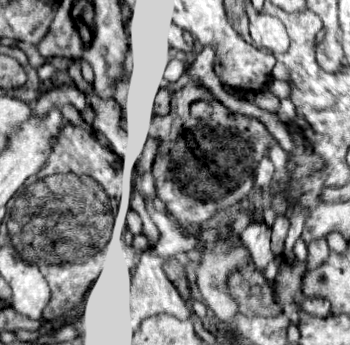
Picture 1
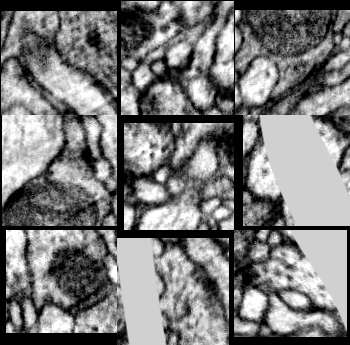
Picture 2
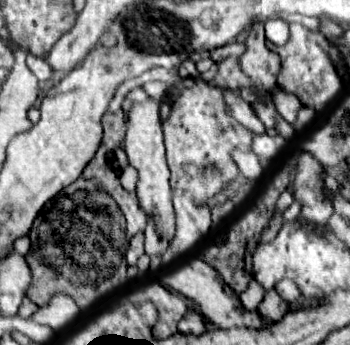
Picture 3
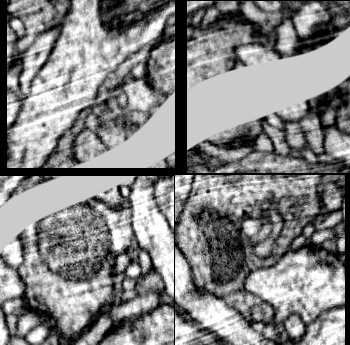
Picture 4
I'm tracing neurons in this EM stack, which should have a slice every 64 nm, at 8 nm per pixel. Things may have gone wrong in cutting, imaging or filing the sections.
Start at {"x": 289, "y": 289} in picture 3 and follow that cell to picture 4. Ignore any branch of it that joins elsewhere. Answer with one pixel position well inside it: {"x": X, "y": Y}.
{"x": 293, "y": 325}

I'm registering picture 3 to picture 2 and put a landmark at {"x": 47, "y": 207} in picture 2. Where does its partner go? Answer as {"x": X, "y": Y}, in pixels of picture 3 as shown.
{"x": 78, "y": 214}

